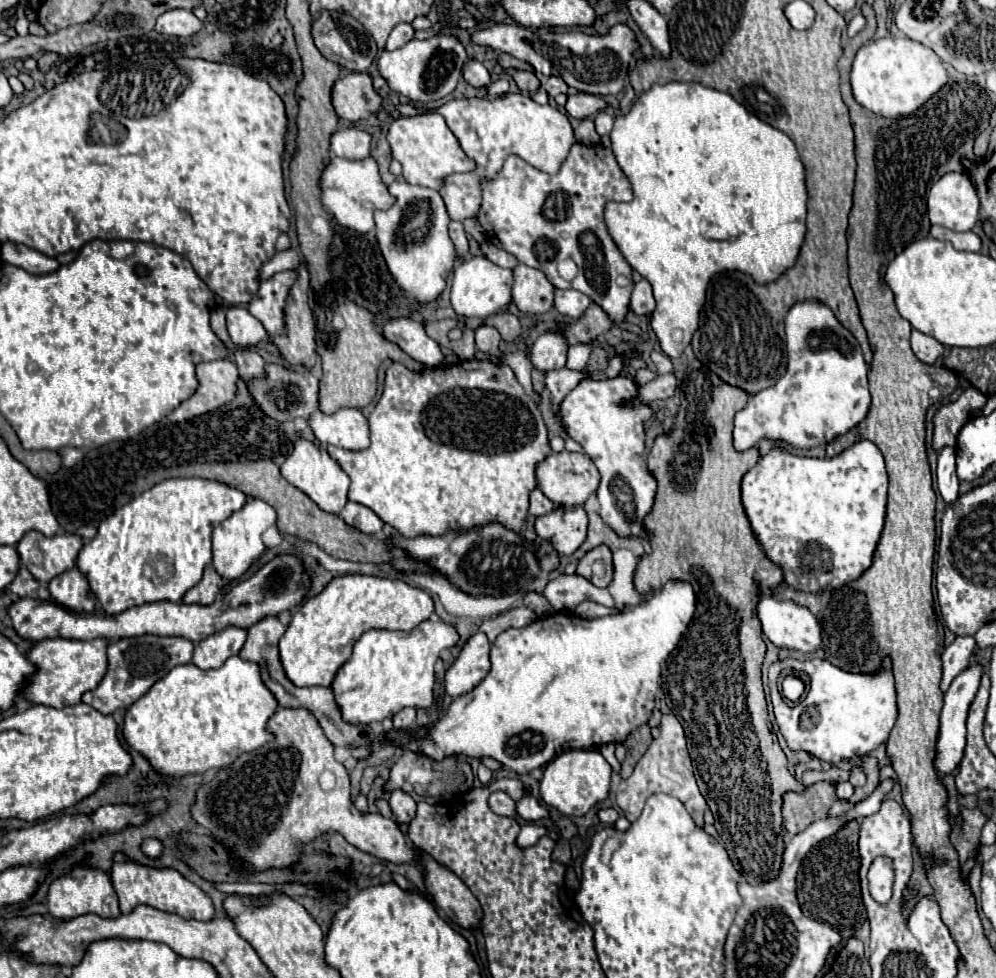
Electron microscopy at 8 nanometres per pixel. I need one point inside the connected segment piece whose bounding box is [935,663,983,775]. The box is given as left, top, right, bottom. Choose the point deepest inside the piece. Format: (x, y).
(951, 741)

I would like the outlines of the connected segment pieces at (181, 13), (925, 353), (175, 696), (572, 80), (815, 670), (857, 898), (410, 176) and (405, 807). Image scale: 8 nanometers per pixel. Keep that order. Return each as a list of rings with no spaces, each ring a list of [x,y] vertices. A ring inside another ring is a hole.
[[[169,9],[157,17],[155,31],[173,37],[189,37],[201,29],[201,21],[187,9]]]
[[[921,331],[911,333],[911,347],[913,347],[913,353],[917,355],[917,359],[923,361],[925,365],[933,365],[945,351],[945,347],[935,337],[925,335]]]
[[[229,657],[219,669],[199,669],[193,663],[177,665],[163,679],[159,679],[141,699],[137,699],[123,723],[123,739],[131,749],[141,753],[161,777],[183,777],[199,775],[211,769],[227,767],[239,753],[247,753],[263,747],[273,739],[265,731],[269,717],[275,713],[277,701],[271,697],[271,691],[259,681],[259,667],[241,657]]]
[[[623,23],[611,27],[607,35],[585,35],[581,31],[553,31],[553,29],[527,29],[521,25],[493,25],[481,27],[473,33],[473,41],[489,45],[495,51],[513,55],[519,61],[529,63],[537,73],[559,75],[569,87],[591,95],[617,95],[621,93],[629,75],[629,63],[639,49],[637,35]]]
[[[787,657],[785,661],[777,661],[769,669],[769,691],[774,714],[779,731],[785,737],[791,751],[807,751],[819,761],[827,761],[831,765],[837,765],[841,759],[857,759],[867,755],[869,751],[877,749],[889,739],[889,733],[897,719],[897,703],[895,703],[895,687],[893,687],[893,675],[891,675],[891,663],[889,659],[883,659],[883,667],[877,675],[853,675],[845,673],[837,667],[833,667],[825,659],[809,659],[809,661],[797,661],[793,657]],[[783,671],[805,671],[809,675],[809,691],[801,697],[799,703],[787,705],[779,693],[778,679]]]
[[[851,821],[841,827],[827,841],[821,841],[805,859],[797,877],[797,899],[803,913],[815,921],[827,923],[841,933],[843,939],[855,933],[867,917],[861,889],[859,889],[859,855],[857,855],[857,839],[859,839],[859,823]]]
[[[437,113],[395,119],[387,131],[387,143],[391,147],[393,159],[397,159],[403,167],[403,179],[413,185],[439,189],[443,177],[451,173],[467,173],[475,167],[475,163],[463,153],[445,119]]]
[[[393,791],[389,797],[389,805],[393,809],[395,821],[401,825],[409,825],[411,819],[415,817],[417,803],[411,797],[407,797],[407,793],[403,793],[403,791]]]

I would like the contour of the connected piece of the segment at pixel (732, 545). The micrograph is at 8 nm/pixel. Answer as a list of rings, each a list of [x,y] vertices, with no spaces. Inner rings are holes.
[[[697,359],[689,365],[687,375],[681,383],[681,409],[675,415],[675,423],[669,435],[659,435],[651,453],[647,455],[649,473],[657,481],[657,495],[651,511],[645,515],[645,537],[651,545],[651,553],[639,557],[635,569],[635,589],[645,597],[657,589],[663,589],[667,581],[691,583],[697,597],[697,609],[693,621],[679,641],[679,655],[673,655],[665,671],[665,703],[671,713],[683,725],[687,737],[687,749],[693,757],[697,785],[715,817],[715,829],[725,845],[729,859],[749,885],[759,885],[777,879],[783,863],[783,795],[789,791],[801,793],[805,787],[791,777],[787,769],[787,757],[781,751],[777,737],[771,729],[767,717],[765,695],[761,687],[761,665],[765,659],[765,643],[761,639],[763,631],[757,617],[757,603],[761,591],[775,589],[783,581],[783,573],[777,565],[771,565],[759,543],[755,541],[751,527],[747,525],[747,515],[743,513],[739,485],[741,477],[757,463],[757,449],[747,453],[737,453],[731,445],[733,417],[747,403],[747,393],[743,389],[729,387],[719,381]],[[707,423],[715,425],[715,437],[709,443],[705,439]]]

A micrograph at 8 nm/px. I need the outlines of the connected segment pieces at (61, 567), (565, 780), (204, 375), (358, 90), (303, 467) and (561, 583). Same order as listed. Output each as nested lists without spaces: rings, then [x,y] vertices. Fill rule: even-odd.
[[[29,531],[17,543],[17,553],[31,575],[37,581],[47,583],[75,565],[81,547],[83,539],[79,535],[57,533],[55,537],[45,537],[39,531]]]
[[[571,749],[547,763],[539,791],[541,791],[541,799],[549,807],[555,807],[569,817],[573,815],[577,817],[577,815],[585,815],[591,807],[607,799],[609,781],[611,781],[611,767],[599,751]]]
[[[221,359],[197,365],[199,389],[187,401],[183,401],[175,411],[169,413],[169,421],[189,421],[197,415],[209,413],[219,409],[221,405],[229,403],[237,395],[237,365]]]
[[[349,73],[335,83],[335,87],[333,87],[333,105],[335,105],[335,111],[341,119],[361,121],[361,119],[367,119],[369,115],[377,113],[383,107],[383,97],[375,91],[373,81],[367,73]]]
[[[299,437],[295,441],[293,453],[287,457],[287,461],[281,465],[281,475],[301,489],[311,501],[315,501],[325,513],[339,515],[347,503],[347,491],[349,491],[349,475],[341,469],[341,465],[331,459],[325,447],[317,447],[315,443]]]
[[[577,573],[573,575],[559,575],[553,581],[547,583],[543,595],[547,597],[547,601],[553,605],[555,611],[567,611],[573,613],[575,607],[583,601],[595,601],[607,607],[613,607],[615,601],[609,595],[607,589],[595,587],[591,585],[591,581],[587,581],[585,577],[579,577]]]

